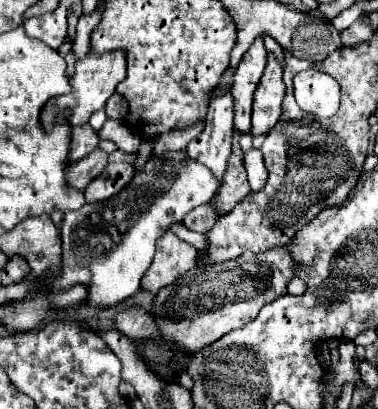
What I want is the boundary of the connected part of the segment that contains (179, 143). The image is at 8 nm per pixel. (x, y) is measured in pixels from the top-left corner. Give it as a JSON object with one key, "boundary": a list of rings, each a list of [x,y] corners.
{"boundary":[[[199,121],[199,123],[193,125],[193,127],[189,127],[187,131],[183,129],[183,131],[171,131],[171,133],[159,135],[157,141],[155,141],[155,145],[153,145],[153,155],[161,155],[161,153],[165,153],[165,151],[181,151],[181,153],[187,155],[185,149],[187,149],[189,141],[191,141],[195,135],[199,135],[201,131],[203,131],[203,121]]]}

